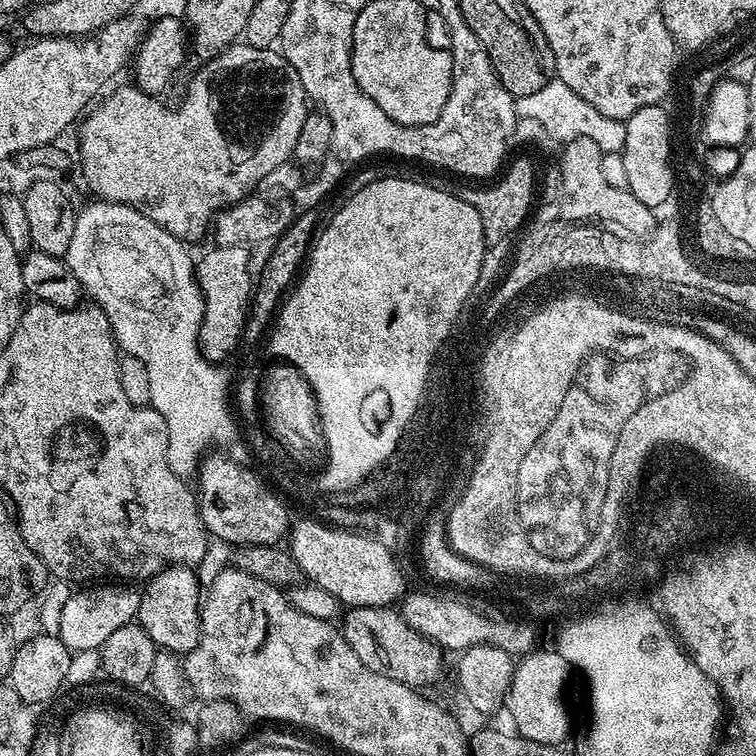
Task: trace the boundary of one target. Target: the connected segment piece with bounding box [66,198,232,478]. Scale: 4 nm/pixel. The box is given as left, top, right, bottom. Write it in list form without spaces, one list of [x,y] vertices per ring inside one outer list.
[[[99,198],[91,201],[83,209],[82,207],[76,213],[74,222],[74,234],[70,237],[70,246],[66,257],[66,265],[72,272],[74,278],[80,283],[81,289],[93,296],[95,307],[101,308],[106,314],[106,318],[112,327],[112,334],[116,338],[119,351],[125,356],[139,358],[142,366],[146,366],[146,375],[150,377],[150,398],[152,399],[150,407],[158,410],[166,422],[168,431],[168,445],[166,446],[166,462],[174,474],[185,478],[195,477],[197,475],[200,462],[209,451],[207,449],[211,444],[216,444],[219,440],[224,440],[232,432],[232,416],[228,413],[228,376],[223,372],[223,367],[217,366],[213,361],[205,359],[200,352],[200,327],[202,326],[202,314],[204,313],[204,299],[200,293],[200,287],[196,281],[196,269],[194,267],[194,256],[188,253],[189,245],[180,240],[177,236],[171,236],[170,233],[162,226],[150,222],[138,210],[134,210],[125,204],[112,204],[109,200]]]

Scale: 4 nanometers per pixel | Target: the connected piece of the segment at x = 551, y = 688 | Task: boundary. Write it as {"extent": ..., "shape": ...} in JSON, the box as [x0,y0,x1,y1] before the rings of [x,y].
{"extent":[506,650,572,746],"shape":[[[533,650],[516,665],[512,676],[512,685],[508,691],[506,712],[512,715],[516,723],[515,731],[519,735],[536,743],[560,746],[567,738],[572,724],[568,721],[568,708],[564,705],[564,683],[568,680],[570,666],[559,651],[540,652]]]}

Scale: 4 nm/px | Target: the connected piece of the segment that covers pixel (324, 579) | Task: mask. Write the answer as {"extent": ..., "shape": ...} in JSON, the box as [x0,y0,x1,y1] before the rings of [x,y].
{"extent":[290,540,405,608],"shape":[[[356,540],[356,544],[328,544],[328,546],[344,546],[340,548],[322,548],[322,546],[298,546],[298,542],[290,542],[292,557],[304,571],[311,583],[322,586],[322,590],[330,590],[341,605],[357,608],[358,606],[374,606],[387,608],[395,605],[405,595],[404,572],[400,569],[401,561],[390,558],[379,544],[369,540]]]}

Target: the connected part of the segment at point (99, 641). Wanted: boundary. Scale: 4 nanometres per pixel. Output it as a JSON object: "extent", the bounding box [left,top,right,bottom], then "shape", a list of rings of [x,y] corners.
{"extent":[60,582,141,653],"shape":[[[104,582],[99,586],[84,586],[73,591],[72,596],[62,608],[60,615],[60,641],[73,653],[100,649],[114,634],[114,630],[133,623],[140,610],[141,593],[132,586],[125,586],[120,582]]]}

